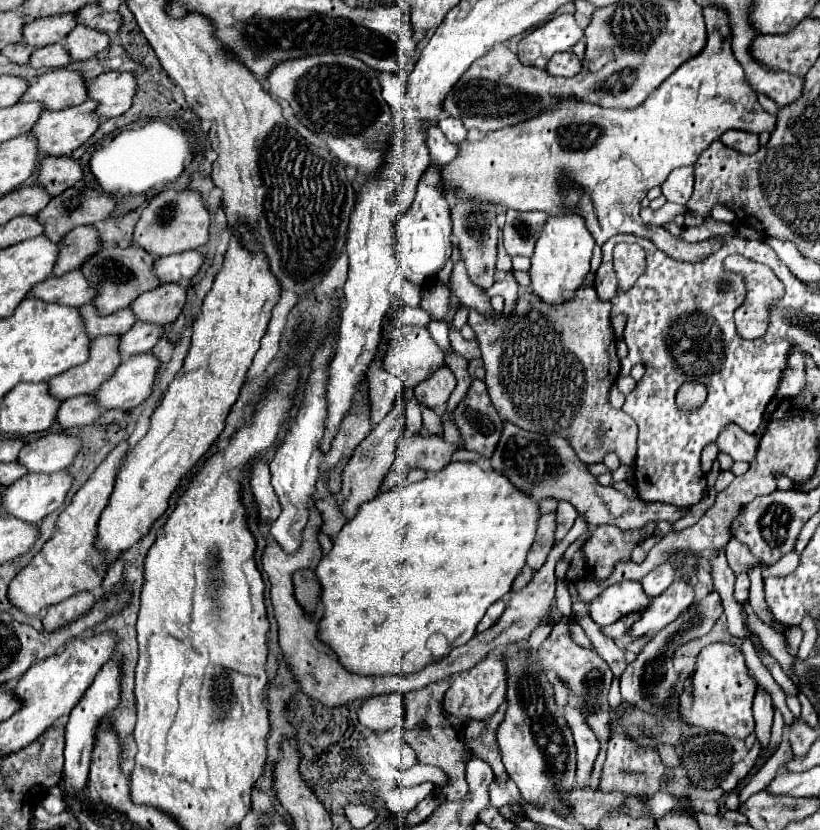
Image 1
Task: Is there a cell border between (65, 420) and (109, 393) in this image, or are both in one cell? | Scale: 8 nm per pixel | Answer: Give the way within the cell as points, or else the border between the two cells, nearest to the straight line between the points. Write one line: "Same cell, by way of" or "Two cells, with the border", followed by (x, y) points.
Two cells, with the border (95, 395), (95, 401), (98, 403), (98, 406), (100, 406), (100, 408), (103, 411)

